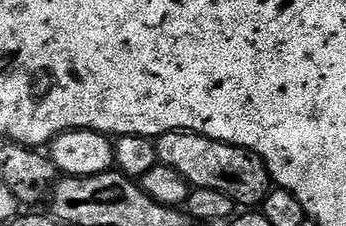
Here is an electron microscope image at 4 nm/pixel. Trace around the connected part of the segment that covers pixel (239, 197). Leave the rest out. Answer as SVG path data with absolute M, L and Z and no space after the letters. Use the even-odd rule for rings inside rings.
M170 131L167 135L157 136L156 142L161 166L176 169L180 177L190 182L191 188L216 189L216 193L224 193L224 197L231 199L239 208L257 208L272 190L272 180L266 163L248 149L231 143L221 143L191 131Z

